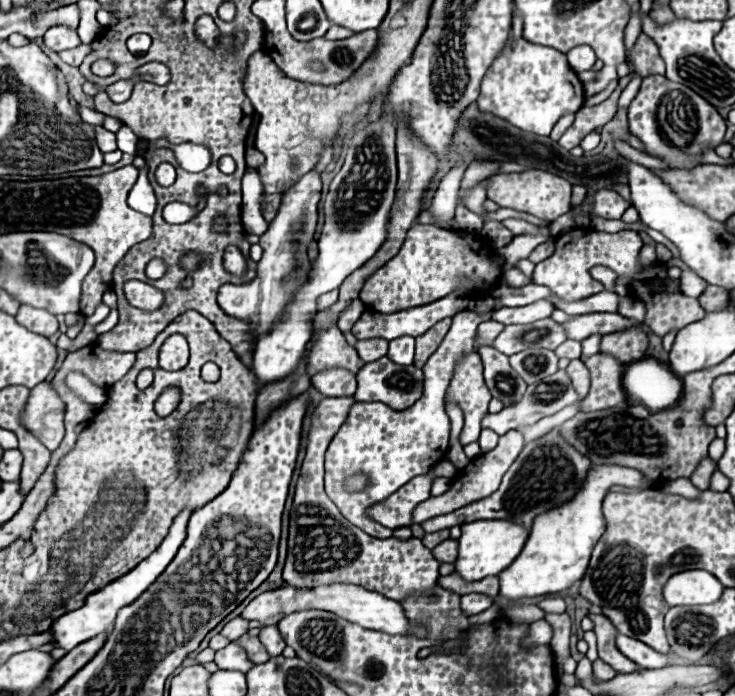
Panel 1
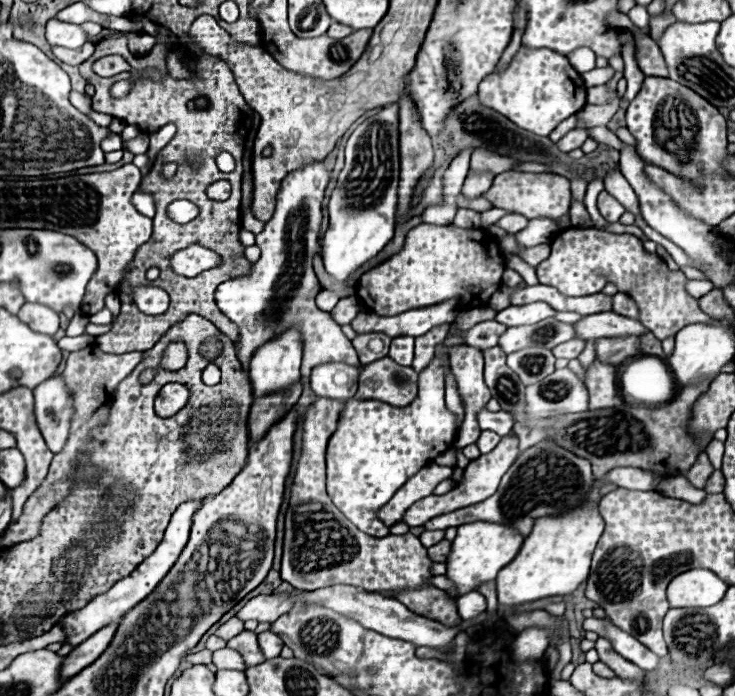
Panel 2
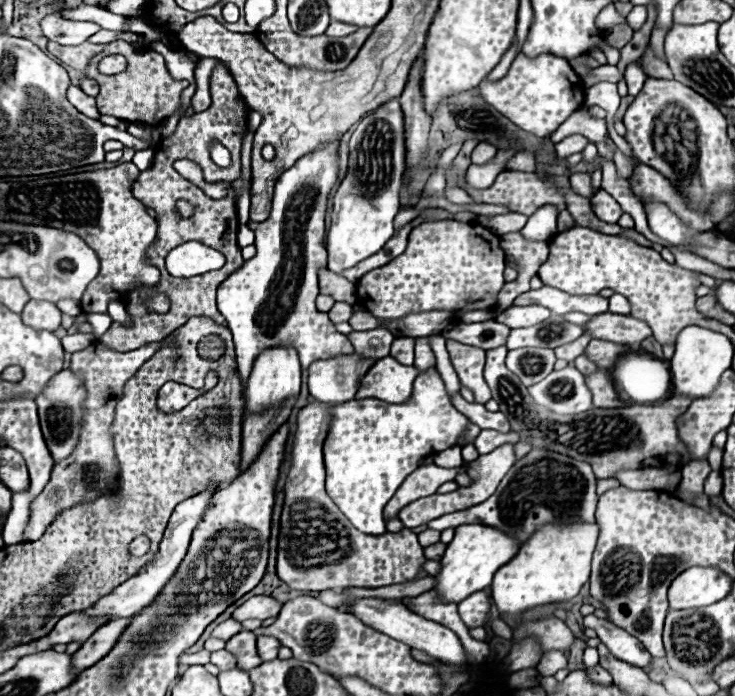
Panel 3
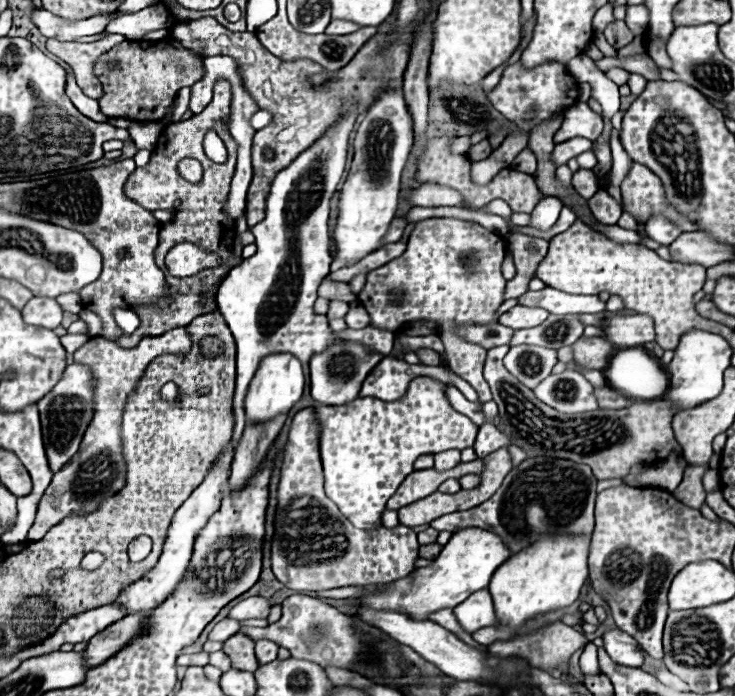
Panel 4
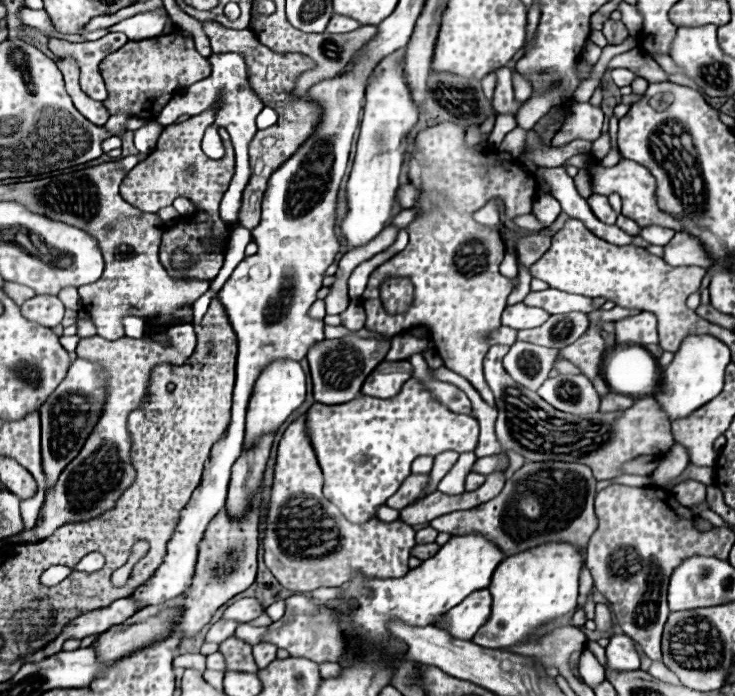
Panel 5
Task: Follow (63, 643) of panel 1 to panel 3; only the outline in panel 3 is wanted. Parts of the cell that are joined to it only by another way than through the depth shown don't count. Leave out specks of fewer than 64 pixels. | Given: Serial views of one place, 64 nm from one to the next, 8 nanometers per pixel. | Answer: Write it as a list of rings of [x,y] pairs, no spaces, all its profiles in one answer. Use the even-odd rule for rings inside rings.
[[[210,486],[210,488],[198,492],[196,496],[184,500],[174,510],[174,514],[170,516],[168,528],[164,532],[164,540],[160,542],[160,550],[154,556],[154,562],[150,562],[150,566],[146,566],[146,570],[140,570],[134,578],[130,578],[130,582],[124,582],[122,586],[118,586],[118,590],[114,590],[114,594],[108,594],[108,598],[102,598],[102,602],[98,602],[98,606],[92,606],[90,610],[84,610],[84,612],[90,614],[90,616],[128,618],[128,616],[138,614],[142,608],[150,606],[160,596],[164,586],[172,580],[172,576],[176,574],[178,566],[182,564],[182,560],[184,560],[184,556],[188,552],[188,546],[190,546],[190,540],[192,540],[192,532],[198,526],[198,522],[204,518],[204,514],[206,514],[216,490],[218,490],[218,486]]]

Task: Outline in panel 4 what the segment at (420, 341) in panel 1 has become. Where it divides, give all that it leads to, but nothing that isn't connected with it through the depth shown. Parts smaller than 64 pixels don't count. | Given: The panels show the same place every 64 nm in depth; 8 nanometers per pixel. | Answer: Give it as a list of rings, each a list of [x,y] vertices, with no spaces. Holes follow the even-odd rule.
[[[430,348],[418,350],[416,354],[418,354],[418,358],[420,358],[420,362],[422,362],[424,366],[440,366],[440,364],[442,364],[442,362],[440,362],[440,354],[434,352],[434,350],[430,350]]]

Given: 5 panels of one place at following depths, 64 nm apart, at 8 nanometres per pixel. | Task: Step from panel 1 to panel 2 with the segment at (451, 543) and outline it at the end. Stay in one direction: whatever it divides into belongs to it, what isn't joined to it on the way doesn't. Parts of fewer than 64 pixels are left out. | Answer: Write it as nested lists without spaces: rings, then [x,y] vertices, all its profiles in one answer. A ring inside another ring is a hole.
[[[442,540],[442,542],[438,542],[438,544],[434,544],[434,546],[428,548],[428,558],[432,562],[446,562],[448,552],[450,552],[450,542]]]

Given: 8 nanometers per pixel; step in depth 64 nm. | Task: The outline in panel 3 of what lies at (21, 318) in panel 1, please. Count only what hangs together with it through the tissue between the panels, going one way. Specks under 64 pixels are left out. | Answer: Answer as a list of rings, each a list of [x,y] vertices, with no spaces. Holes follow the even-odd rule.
[[[30,300],[22,310],[24,324],[36,328],[36,330],[50,330],[54,332],[60,328],[62,312],[56,308],[56,304],[46,300]]]

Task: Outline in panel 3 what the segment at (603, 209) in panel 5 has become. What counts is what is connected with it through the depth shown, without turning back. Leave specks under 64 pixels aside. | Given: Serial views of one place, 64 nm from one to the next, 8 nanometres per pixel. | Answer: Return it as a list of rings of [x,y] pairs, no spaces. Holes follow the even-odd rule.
[[[598,190],[598,192],[592,196],[590,204],[592,204],[594,214],[596,214],[600,220],[608,222],[608,224],[616,224],[618,218],[624,214],[622,208],[620,208],[620,204],[618,204],[606,190]]]

